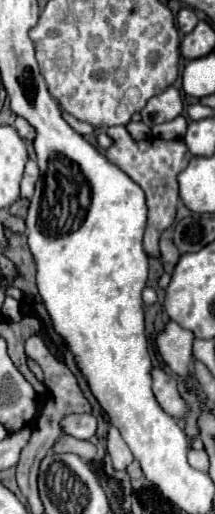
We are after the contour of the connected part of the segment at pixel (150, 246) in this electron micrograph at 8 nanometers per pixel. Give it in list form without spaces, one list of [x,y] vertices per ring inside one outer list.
[[[112,126],[108,130],[108,136],[114,138],[114,144],[106,150],[106,158],[114,162],[118,168],[122,168],[138,186],[146,192],[148,202],[148,226],[144,234],[144,250],[148,256],[158,258],[158,242],[166,228],[172,226],[176,216],[176,202],[178,202],[178,182],[176,176],[188,166],[192,154],[188,146],[182,140],[162,140],[162,138],[148,138],[142,142],[136,142],[130,138],[124,126]]]

